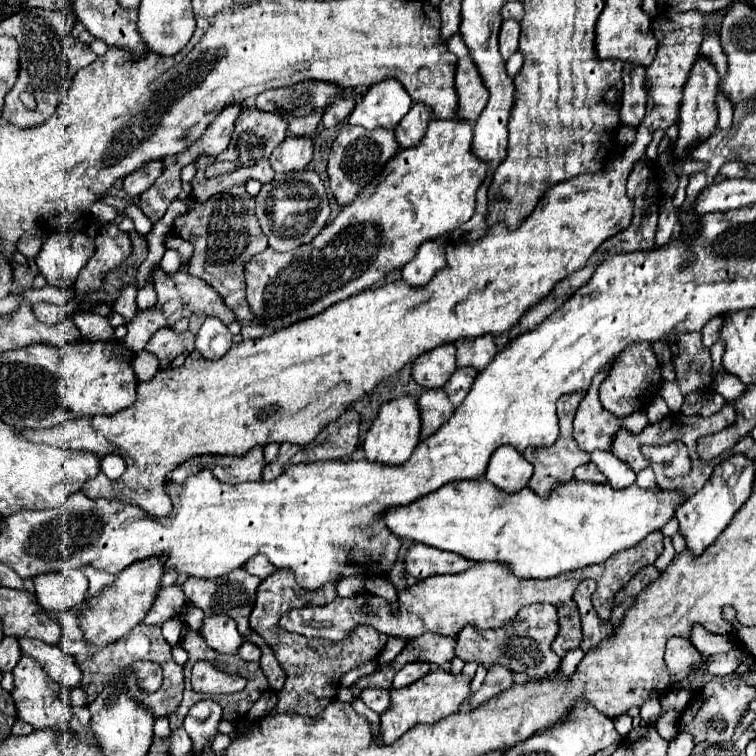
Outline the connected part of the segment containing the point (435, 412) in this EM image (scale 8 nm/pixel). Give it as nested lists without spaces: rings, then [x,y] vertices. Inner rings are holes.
[[[443,388],[427,390],[419,398],[419,412],[421,412],[421,438],[429,438],[433,432],[437,432],[453,414],[453,404],[449,402],[449,396],[445,396]]]

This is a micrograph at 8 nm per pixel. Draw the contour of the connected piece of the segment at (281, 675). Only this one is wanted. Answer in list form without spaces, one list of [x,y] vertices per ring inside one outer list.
[[[251,632],[247,638],[261,648],[261,652],[263,652],[263,656],[261,656],[261,660],[259,660],[259,662],[261,662],[261,670],[263,670],[263,674],[267,676],[271,690],[279,692],[279,690],[283,688],[283,682],[285,682],[285,672],[283,672],[283,668],[277,664],[277,658],[273,656],[271,648],[265,644],[265,640],[263,640],[259,634]]]

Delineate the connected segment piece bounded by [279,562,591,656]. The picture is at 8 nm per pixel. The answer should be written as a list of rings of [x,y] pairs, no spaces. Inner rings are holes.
[[[475,562],[469,570],[461,574],[447,576],[431,576],[423,582],[417,582],[405,590],[399,590],[399,614],[391,614],[387,602],[381,596],[363,592],[353,598],[335,598],[325,606],[307,606],[299,610],[289,610],[281,620],[281,628],[289,632],[301,632],[309,638],[329,638],[343,640],[347,632],[357,624],[373,624],[383,634],[399,636],[405,640],[417,638],[425,632],[437,632],[443,636],[457,636],[467,624],[475,628],[501,628],[511,624],[519,610],[533,602],[547,602],[561,610],[561,654],[567,654],[569,648],[581,644],[581,620],[579,608],[573,600],[573,592],[583,578],[591,578],[587,568],[565,572],[561,576],[553,576],[549,580],[537,578],[517,578],[507,564],[501,562]],[[307,622],[329,622],[329,626],[313,628]]]

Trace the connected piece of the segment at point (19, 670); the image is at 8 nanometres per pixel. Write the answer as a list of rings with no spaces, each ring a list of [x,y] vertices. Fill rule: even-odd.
[[[21,656],[21,660],[17,662],[17,666],[13,668],[13,676],[15,676],[15,686],[13,686],[13,700],[15,700],[15,706],[17,706],[17,712],[19,712],[19,718],[29,722],[31,726],[35,726],[35,730],[41,730],[41,728],[55,728],[61,732],[61,742],[67,742],[69,736],[71,736],[71,728],[69,728],[69,722],[71,722],[71,706],[69,704],[63,704],[59,700],[59,692],[61,692],[61,686],[59,682],[53,682],[49,680],[47,672],[41,670],[41,664],[37,660],[33,660],[33,656]]]

